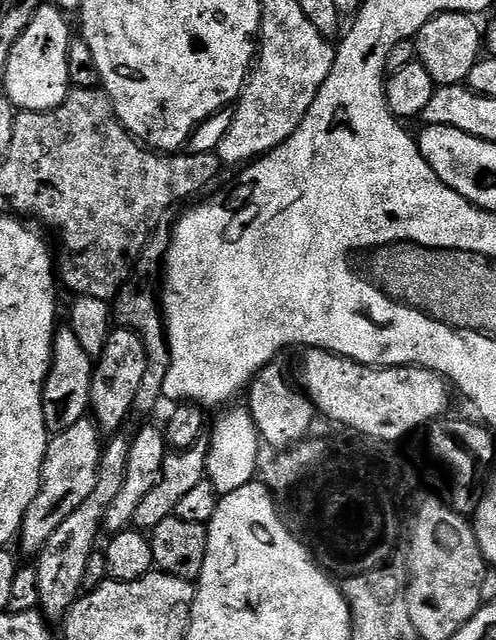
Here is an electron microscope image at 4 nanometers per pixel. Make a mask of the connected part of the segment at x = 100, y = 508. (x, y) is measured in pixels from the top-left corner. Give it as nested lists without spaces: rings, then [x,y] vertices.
[[[114,435],[104,445],[100,460],[99,476],[96,478],[94,491],[91,492],[91,495],[87,496],[86,500],[83,500],[82,504],[71,516],[67,516],[67,519],[59,524],[59,528],[55,528],[51,540],[47,540],[47,544],[43,544],[40,554],[36,555],[35,565],[37,567],[37,575],[39,576],[39,610],[50,623],[60,623],[83,593],[85,585],[83,575],[87,572],[87,560],[91,560],[91,556],[98,549],[97,537],[103,534],[106,509],[111,506],[116,496],[119,496],[119,491],[123,488],[123,481],[126,479],[127,456],[130,454],[131,440],[128,435],[126,437],[123,435]]]

